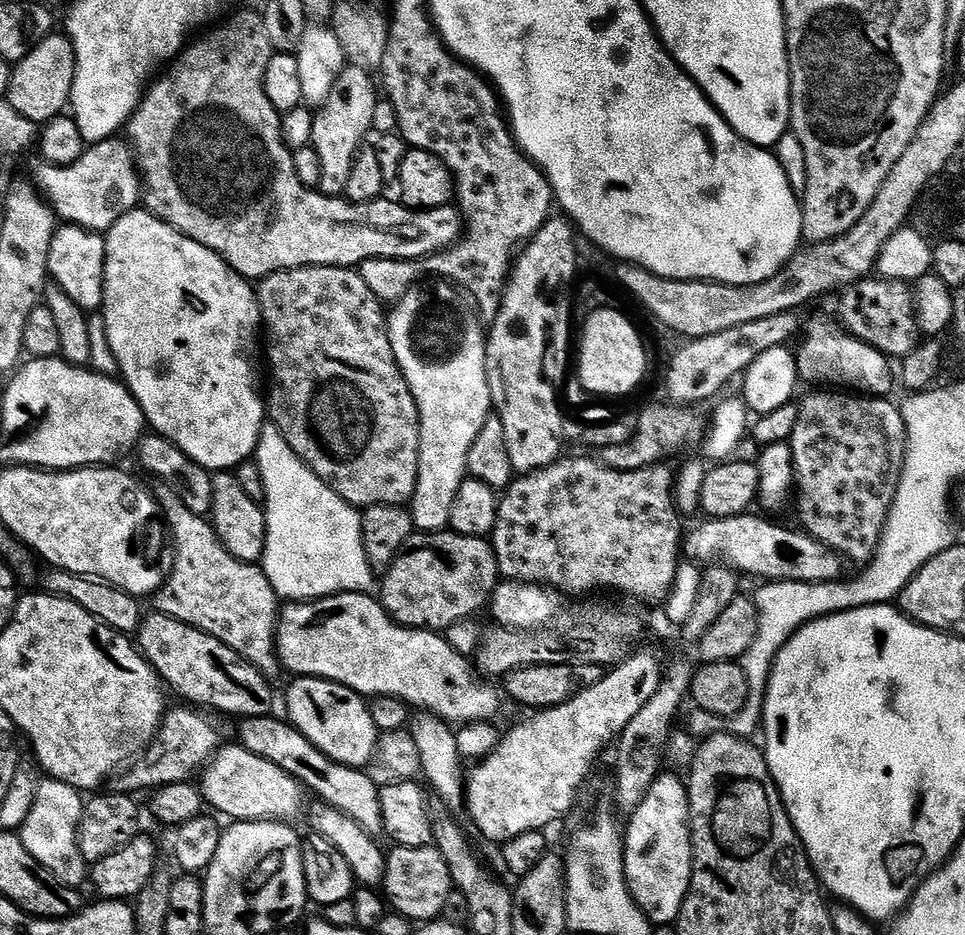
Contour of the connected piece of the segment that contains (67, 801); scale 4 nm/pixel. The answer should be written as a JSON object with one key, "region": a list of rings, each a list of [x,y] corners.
{"region":[[[59,782],[49,783],[49,788],[37,787],[29,813],[18,829],[20,841],[30,850],[30,854],[54,878],[70,887],[79,889],[86,880],[86,862],[78,850],[76,831],[80,825],[80,815],[84,813],[85,801],[75,788]]]}

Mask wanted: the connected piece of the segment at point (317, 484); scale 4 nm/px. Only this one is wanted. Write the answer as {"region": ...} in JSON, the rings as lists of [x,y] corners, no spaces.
{"region":[[[275,426],[265,427],[260,433],[260,443],[257,444],[254,453],[254,461],[256,460],[255,471],[260,477],[262,485],[262,507],[264,510],[264,555],[262,557],[262,571],[266,574],[266,578],[270,582],[270,586],[275,590],[277,597],[283,598],[288,602],[311,602],[320,599],[321,596],[335,596],[337,592],[363,592],[367,593],[368,588],[372,584],[372,575],[374,569],[368,563],[368,555],[364,549],[362,542],[362,522],[360,521],[361,513],[352,505],[346,503],[330,485],[322,482],[316,477],[311,470],[298,458],[298,454],[294,454],[294,450],[290,450],[290,446],[286,442],[286,438],[280,433],[280,429]]]}

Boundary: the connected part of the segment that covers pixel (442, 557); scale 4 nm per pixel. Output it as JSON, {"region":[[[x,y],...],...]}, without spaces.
{"region":[[[451,530],[413,535],[383,576],[384,585],[378,591],[378,599],[384,605],[384,611],[405,628],[421,630],[447,630],[454,622],[475,617],[476,611],[489,603],[498,583],[496,555],[491,543],[483,536],[463,536]]]}

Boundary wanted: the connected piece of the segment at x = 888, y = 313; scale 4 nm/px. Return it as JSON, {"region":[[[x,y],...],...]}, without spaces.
{"region":[[[867,278],[841,293],[836,308],[837,321],[843,331],[862,341],[885,356],[903,360],[917,347],[917,313],[914,311],[914,296],[903,280]]]}

